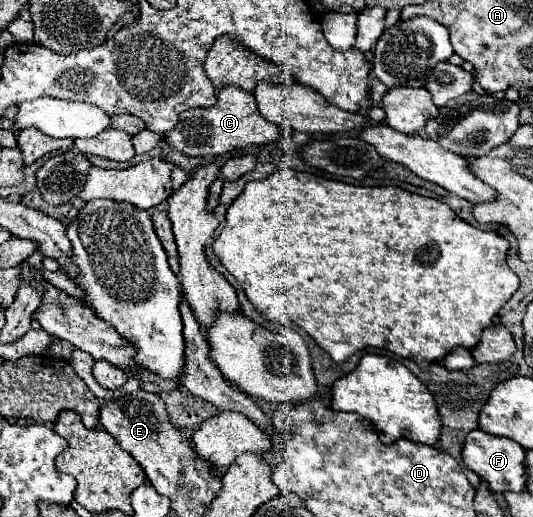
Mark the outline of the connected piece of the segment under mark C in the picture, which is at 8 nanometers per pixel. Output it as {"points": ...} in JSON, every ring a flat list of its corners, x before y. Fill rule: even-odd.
{"points":[[226,86,218,92,218,102,210,108,192,108,180,114,180,122,174,132,166,134,166,140,176,150,188,156,226,156,244,146,260,146,276,142,284,130,268,122,256,104,252,92,238,86]]}

